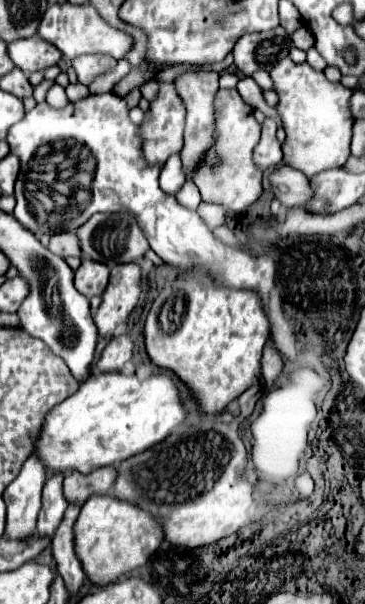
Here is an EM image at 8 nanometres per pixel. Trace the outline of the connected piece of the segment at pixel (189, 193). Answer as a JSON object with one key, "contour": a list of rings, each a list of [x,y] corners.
{"contour":[[[185,181],[183,187],[175,193],[175,199],[177,199],[183,207],[187,207],[187,209],[197,209],[197,205],[201,203],[199,189],[197,189],[193,183],[189,183],[189,181]]]}

